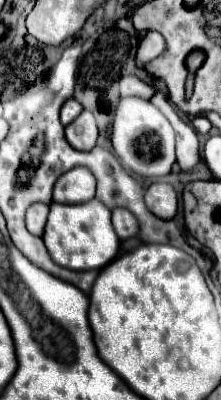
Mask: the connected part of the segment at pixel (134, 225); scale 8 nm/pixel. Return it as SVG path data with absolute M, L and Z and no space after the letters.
M122 207L112 209L112 225L114 225L116 235L120 239L130 239L130 237L134 237L138 233L138 221L136 221L136 217L130 211L122 209Z

